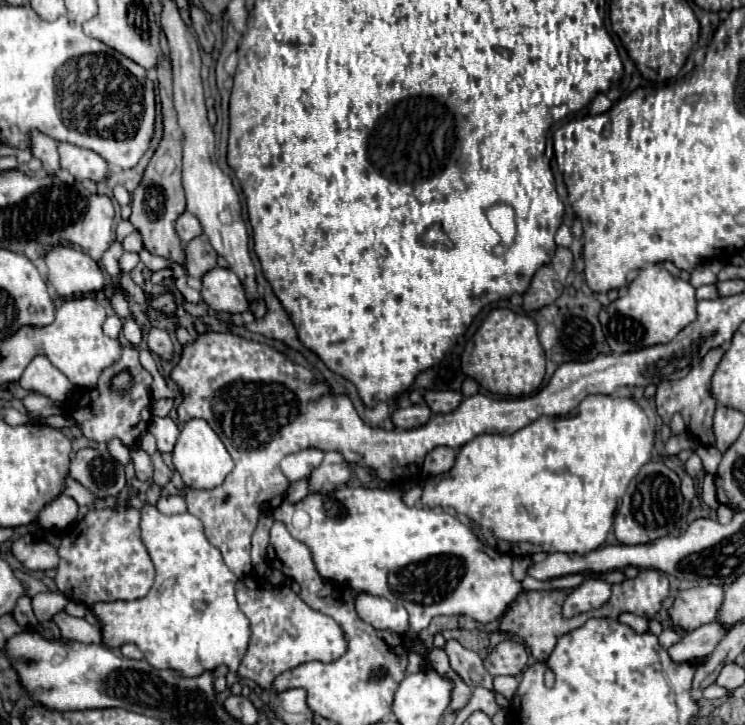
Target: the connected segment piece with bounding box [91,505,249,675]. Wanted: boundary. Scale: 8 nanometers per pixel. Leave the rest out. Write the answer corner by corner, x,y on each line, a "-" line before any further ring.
143,505
141,539
157,571
155,585
143,599
95,603
91,607
97,619
101,619
103,643
111,649
117,649
121,643
135,643
153,667
173,667
183,675
201,675
201,671
215,669
223,663
229,667
229,671
237,671
249,641
249,621
235,601
237,575
229,571
221,551
205,539
201,521
189,513
165,515
153,505

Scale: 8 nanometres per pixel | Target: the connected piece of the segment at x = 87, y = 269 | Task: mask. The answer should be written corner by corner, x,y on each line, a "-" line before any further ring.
51,247
45,255
45,265
49,269
47,281
61,297
99,291
105,283
99,265
89,259
89,255
75,251
73,247

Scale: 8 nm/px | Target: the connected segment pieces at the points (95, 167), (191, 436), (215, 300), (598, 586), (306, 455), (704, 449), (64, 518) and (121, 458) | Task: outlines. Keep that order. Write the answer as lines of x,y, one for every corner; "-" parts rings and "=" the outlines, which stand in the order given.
59,143
61,167
69,171
77,181
91,179
93,183
105,181
109,177
109,167
95,151
73,147
69,143
=
191,419
185,423
175,449
173,449
173,465
179,471
183,483
191,489
215,489
223,483
223,479
233,469
233,459
227,453
225,445
217,437
217,433
209,427
205,419
=
215,267
203,275
203,299
221,313
245,313
251,311
251,301
245,295
241,279
223,267
=
587,579
579,587
573,589
573,593
565,599
563,615
573,617
591,609
597,609
605,605
611,597
611,583
605,579
=
297,451
281,461
281,471
289,481
299,481
309,477
309,473
321,463
323,451
=
701,445
701,447
697,449
697,455
701,457
705,471
707,471
707,473
711,473
711,475
715,475
717,465
719,465
719,461
721,461
721,453
717,451
717,447
707,447
707,445
=
59,495
53,503
49,503
49,507
45,507
45,511
41,511
39,523
45,529
61,531
69,527
75,521
75,517
77,517
77,503
65,495
=
113,439
113,441
107,445
107,449
109,449
109,453
111,453
119,463
123,463
123,465
127,465
127,463
131,461
131,451
129,451
121,441

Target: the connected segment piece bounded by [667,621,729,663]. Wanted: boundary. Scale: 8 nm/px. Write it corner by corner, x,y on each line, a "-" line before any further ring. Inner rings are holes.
713,621
691,633
685,633
683,641
669,647
667,651
669,651
671,659
677,663
693,661
695,657
709,655
717,647
717,643
727,635
727,631
729,631
727,625
723,625
721,621

